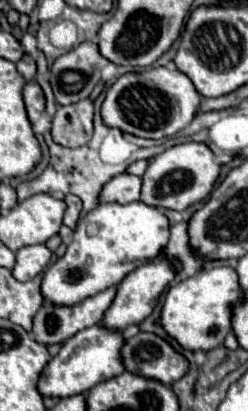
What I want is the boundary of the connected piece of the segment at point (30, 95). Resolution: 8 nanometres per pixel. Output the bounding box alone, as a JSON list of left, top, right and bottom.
[24,81,44,125]

